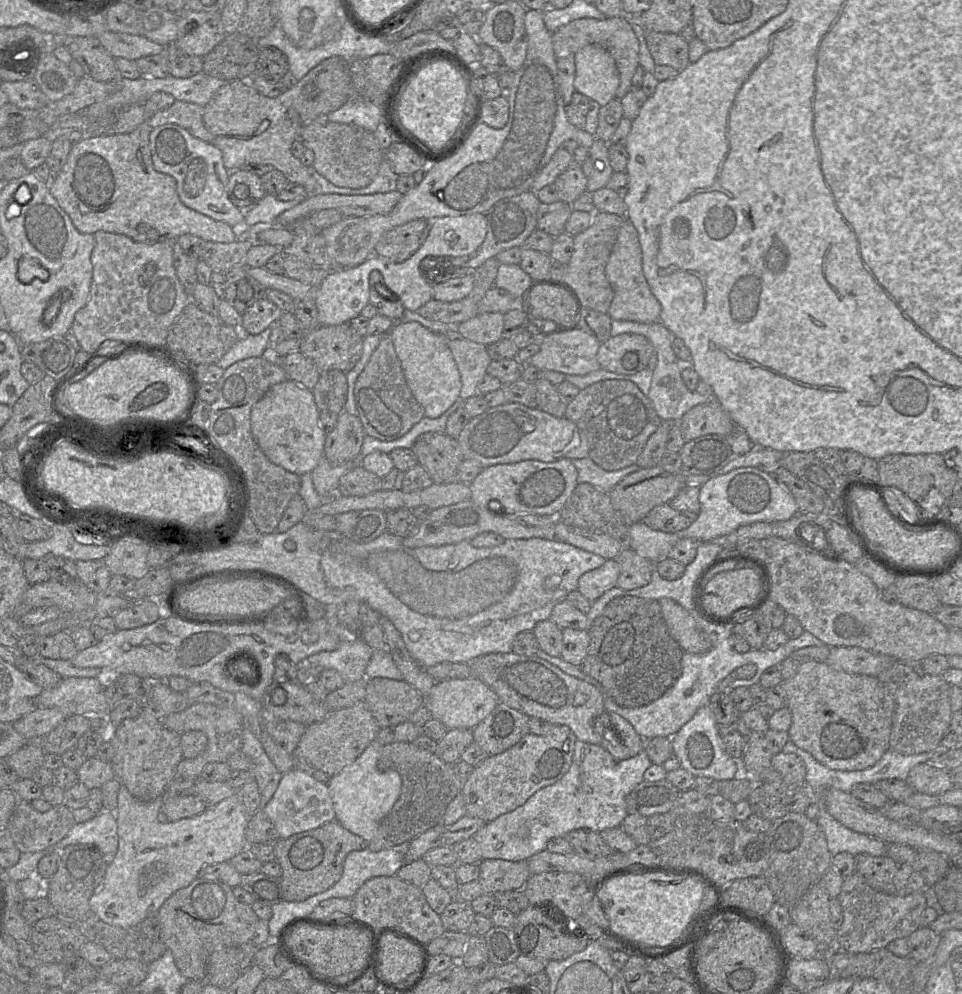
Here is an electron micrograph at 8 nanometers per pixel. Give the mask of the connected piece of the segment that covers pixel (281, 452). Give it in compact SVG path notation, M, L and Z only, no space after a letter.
M293 380L272 385L250 413L253 439L270 462L299 476L311 472L324 455L326 433L320 427L313 393Z

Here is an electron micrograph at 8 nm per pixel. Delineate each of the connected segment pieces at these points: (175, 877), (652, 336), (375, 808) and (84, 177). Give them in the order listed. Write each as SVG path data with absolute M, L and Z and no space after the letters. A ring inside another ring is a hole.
M120 787L115 809L118 848L106 870L104 880L90 898L92 916L109 925L119 927L138 927L149 916L156 916L164 902L176 891L189 885L199 877L201 870L210 864L229 862L234 856L248 847L245 829L247 815L239 792L222 800L202 813L177 821L162 823L158 821L161 812L160 801L141 801L136 799L126 787Z
M613 320L611 321L611 336L616 336L622 333L637 333L644 335L653 345L658 362L655 369L652 371L645 368L634 375L617 374L606 371L602 368L588 373L587 375L566 375L566 381L572 383L579 389L584 389L591 384L602 380L629 380L635 383L641 392L648 397L652 406L659 416L664 420L679 421L682 416L692 407L708 402L709 398L703 396L696 391L690 391L684 384L681 371L677 366L677 357L672 349L673 334L660 322L642 323L636 321Z
M377 739L373 740L353 763L340 773L330 776L327 783L335 820L367 843L374 838L382 819L390 812L402 790L401 776L397 771L377 769L383 746Z
M155 92L145 101L145 121L135 130L129 133L85 134L84 138L72 144L65 165L53 176L49 182L49 189L78 231L87 234L98 231L123 234L146 244L174 243L184 234L195 235L203 241L216 243L231 243L239 238L239 228L186 207L177 193L175 179L156 171L153 166L149 142L152 127L148 124L148 119L157 112L169 108L175 101L176 99L168 93Z

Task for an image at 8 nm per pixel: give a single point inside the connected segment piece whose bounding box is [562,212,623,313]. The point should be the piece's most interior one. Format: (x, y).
(585, 272)

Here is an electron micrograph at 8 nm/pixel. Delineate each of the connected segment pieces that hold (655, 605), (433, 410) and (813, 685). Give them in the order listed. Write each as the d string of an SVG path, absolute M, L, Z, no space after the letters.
M637 596L615 597L586 629L589 646L579 669L597 680L617 706L639 708L651 704L679 680L684 651L671 637L659 601Z
M399 321L390 330L396 354L411 392L424 408L425 416L437 418L460 399L461 375L442 335L415 321Z
M808 661L800 664L793 677L782 679L781 684L792 715L789 739L821 764L842 771L864 770L873 766L889 749L895 701L877 677L850 674L835 669L826 662Z

